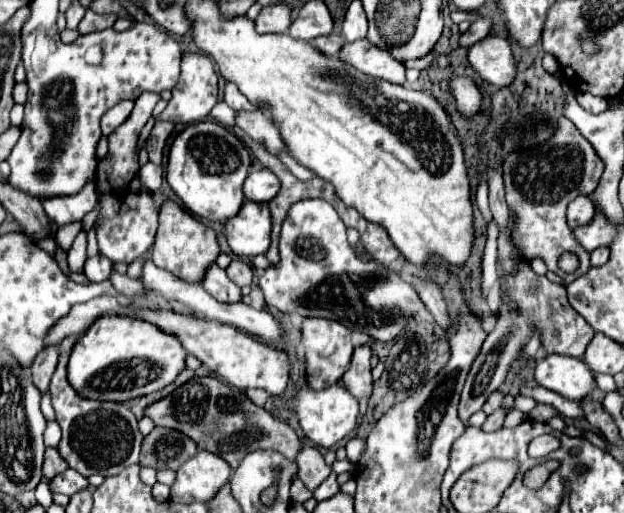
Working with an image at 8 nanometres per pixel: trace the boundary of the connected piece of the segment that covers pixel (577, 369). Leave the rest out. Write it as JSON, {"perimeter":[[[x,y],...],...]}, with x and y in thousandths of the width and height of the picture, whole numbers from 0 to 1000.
{"perimeter":[[[881,690],[869,706],[862,706],[859,741],[872,756],[894,764],[917,784],[939,780],[955,756],[952,729],[942,721],[942,713],[929,698],[901,690]]]}

